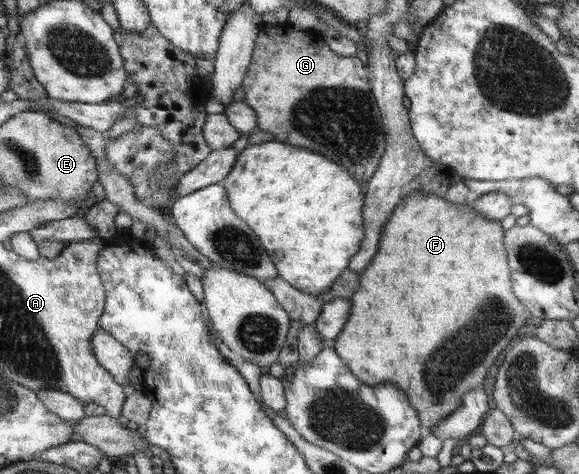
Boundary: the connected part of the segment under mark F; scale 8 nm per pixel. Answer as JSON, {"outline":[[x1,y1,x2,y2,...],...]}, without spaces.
{"outline":[[419,193,402,201,390,216,389,222,384,234,386,238,382,238,382,246,378,248,374,262,370,262,370,266,362,272,362,284,356,290,356,294,350,296,352,316,346,321,343,332,340,332,333,341,333,347,343,360,346,358,346,366,350,366,350,370,354,370,354,374,358,374,358,378,362,378,362,382,366,382,368,386,376,386,376,384,398,386,416,408,425,434,431,434,429,431,434,426,438,426,438,422,442,422,446,416,453,414,454,410,461,408,466,393,480,386,480,382,486,378,488,368,494,364,498,354,510,344,510,340,518,334,518,328,526,322,528,312,526,312,527,308,522,306,520,299,514,296,514,290,512,290,511,270,504,244,502,244,502,238,504,238,502,226,490,218,484,218,472,205,453,204,434,194]]}

